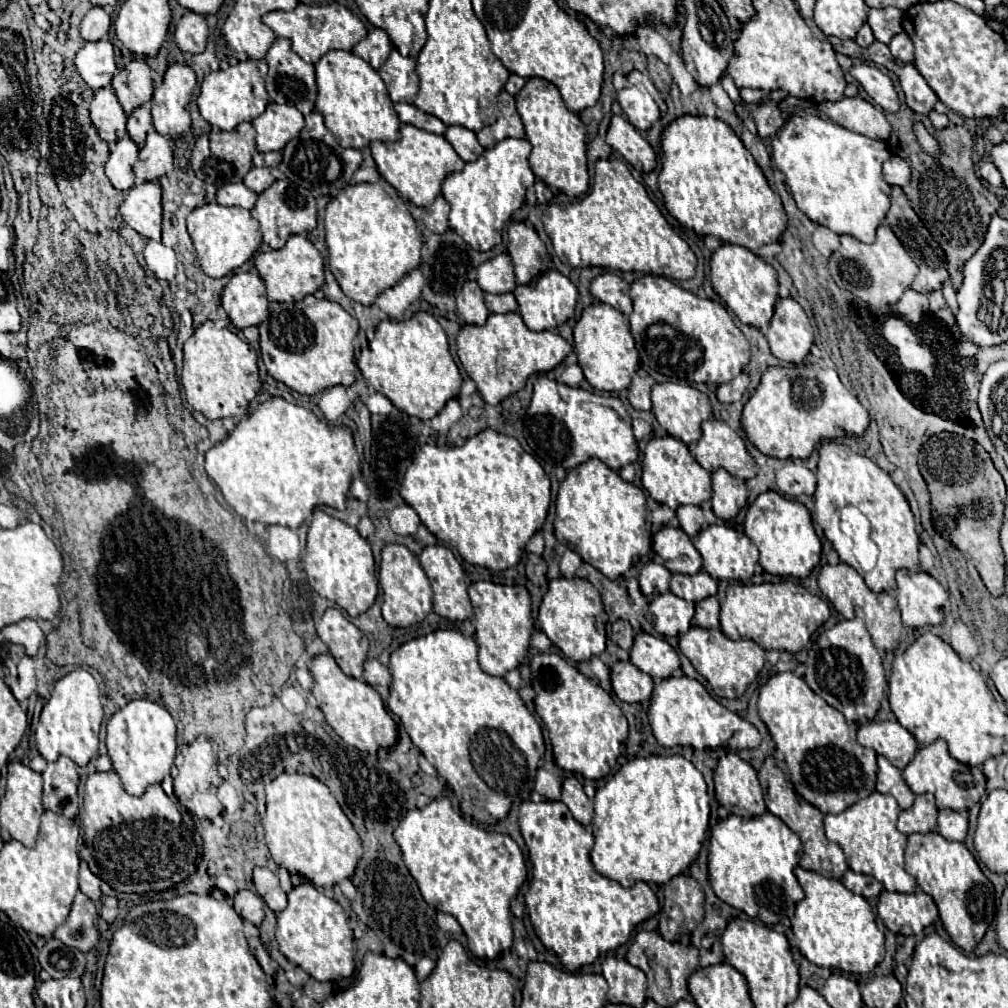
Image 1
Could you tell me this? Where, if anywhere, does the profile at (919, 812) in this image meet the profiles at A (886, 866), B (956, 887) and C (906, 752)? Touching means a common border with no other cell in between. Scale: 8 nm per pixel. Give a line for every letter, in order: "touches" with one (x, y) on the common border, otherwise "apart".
A: touches (898, 829)
B: touches (921, 833)
C: apart

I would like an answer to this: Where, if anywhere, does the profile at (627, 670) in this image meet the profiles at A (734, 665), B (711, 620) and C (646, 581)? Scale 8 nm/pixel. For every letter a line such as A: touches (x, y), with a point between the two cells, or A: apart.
A: apart
B: apart
C: apart

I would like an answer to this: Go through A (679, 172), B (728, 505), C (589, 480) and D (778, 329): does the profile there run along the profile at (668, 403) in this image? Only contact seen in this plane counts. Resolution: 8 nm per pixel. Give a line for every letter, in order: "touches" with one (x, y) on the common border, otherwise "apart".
A: apart
B: apart
C: apart
D: apart

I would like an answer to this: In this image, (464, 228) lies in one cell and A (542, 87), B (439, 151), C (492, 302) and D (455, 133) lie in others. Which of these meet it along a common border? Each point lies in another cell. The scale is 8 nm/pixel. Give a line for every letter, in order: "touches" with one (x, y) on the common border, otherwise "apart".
A: touches (528, 158)
B: touches (448, 175)
C: apart
D: touches (477, 157)

